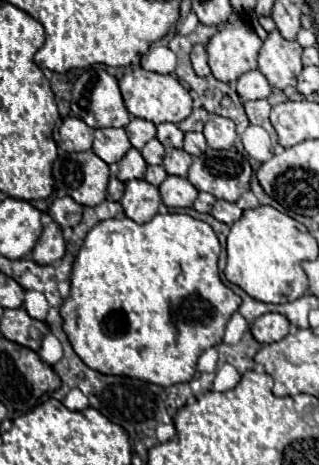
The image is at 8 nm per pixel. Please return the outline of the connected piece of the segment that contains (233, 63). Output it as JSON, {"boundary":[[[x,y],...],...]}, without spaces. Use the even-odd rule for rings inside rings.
{"boundary":[[[231,19],[205,45],[211,73],[219,81],[231,83],[245,71],[257,69],[257,53],[261,43],[263,41],[243,19]]]}

